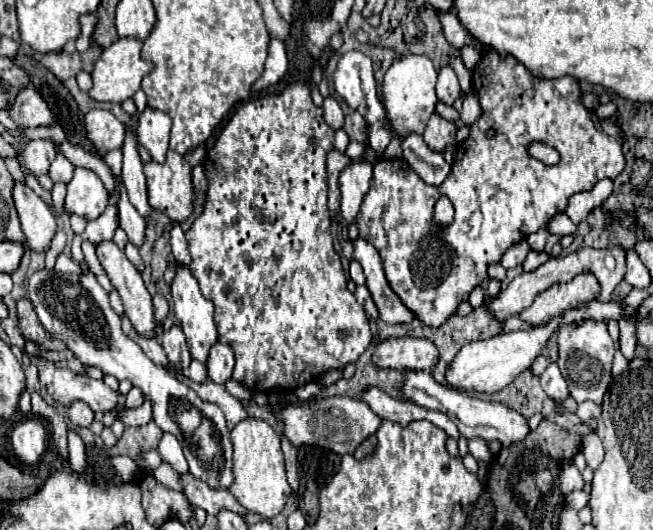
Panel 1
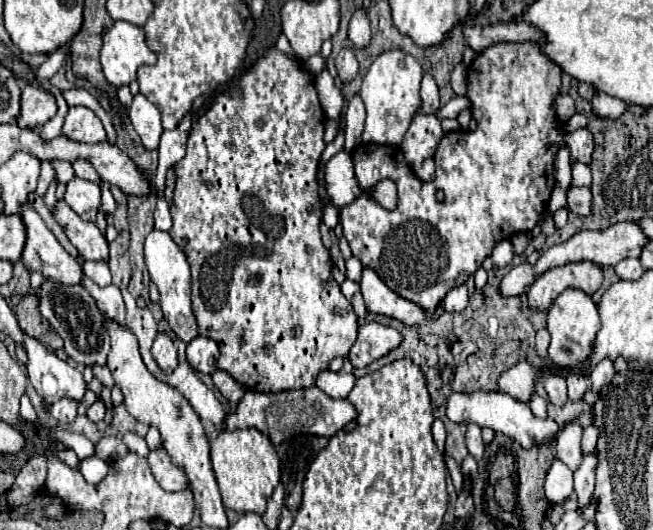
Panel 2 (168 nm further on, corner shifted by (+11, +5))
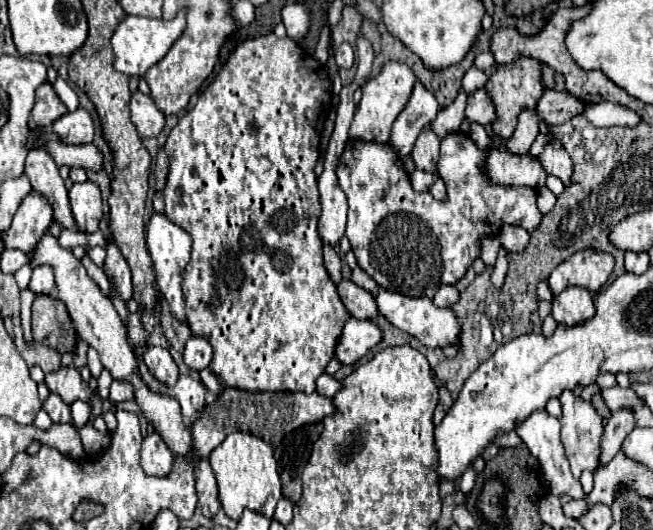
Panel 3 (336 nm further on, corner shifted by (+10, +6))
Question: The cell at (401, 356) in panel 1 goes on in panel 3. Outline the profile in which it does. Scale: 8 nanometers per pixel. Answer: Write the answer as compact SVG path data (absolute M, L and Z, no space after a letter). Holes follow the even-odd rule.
M348 318L346 326L338 338L334 358L340 364L354 364L358 362L372 346L376 346L382 338L380 328L370 320L356 320Z

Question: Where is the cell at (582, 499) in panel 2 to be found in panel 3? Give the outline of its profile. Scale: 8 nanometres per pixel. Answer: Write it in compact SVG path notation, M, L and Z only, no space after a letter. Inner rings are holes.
M622 408L618 412L614 412L604 428L604 438L602 438L602 454L600 454L600 464L610 462L610 458L614 458L614 454L620 452L620 446L626 438L626 434L630 434L630 430L636 426L634 422L634 412L628 408Z

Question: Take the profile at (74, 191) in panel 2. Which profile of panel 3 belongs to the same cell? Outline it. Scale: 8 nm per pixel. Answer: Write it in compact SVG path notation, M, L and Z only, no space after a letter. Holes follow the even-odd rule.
M92 182L74 184L70 188L70 206L76 226L84 232L96 232L102 218L100 188Z

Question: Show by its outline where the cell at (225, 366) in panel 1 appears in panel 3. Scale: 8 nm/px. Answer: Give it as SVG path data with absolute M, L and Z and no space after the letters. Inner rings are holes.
M192 336L184 348L184 364L192 370L204 370L204 368L208 368L210 360L212 360L210 342L206 342L204 338Z

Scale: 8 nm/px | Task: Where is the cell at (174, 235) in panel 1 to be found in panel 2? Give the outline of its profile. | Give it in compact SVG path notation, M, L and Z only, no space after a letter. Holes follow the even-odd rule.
M163 197L157 199L157 209L155 209L155 229L159 231L169 231L171 229L171 215L169 215L169 205Z

